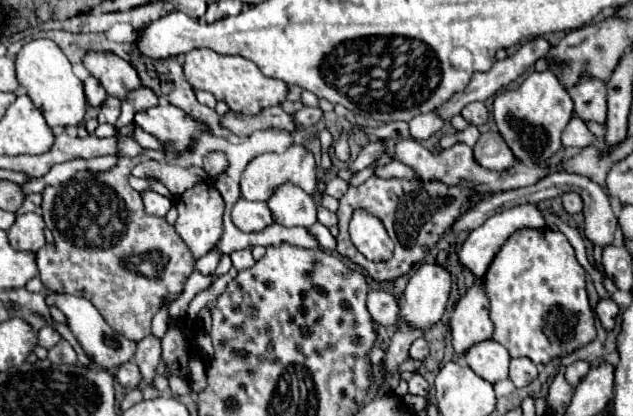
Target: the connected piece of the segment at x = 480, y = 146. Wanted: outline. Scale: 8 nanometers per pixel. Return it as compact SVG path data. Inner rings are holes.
M484 133L484 135L480 135L478 143L474 145L474 157L482 167L488 167L488 169L494 169L494 171L504 171L504 169L514 165L514 155L512 155L510 147L506 145L506 141L502 139L500 133ZM488 141L494 141L498 145L498 151L492 153L492 155L488 155L484 151L484 145Z

